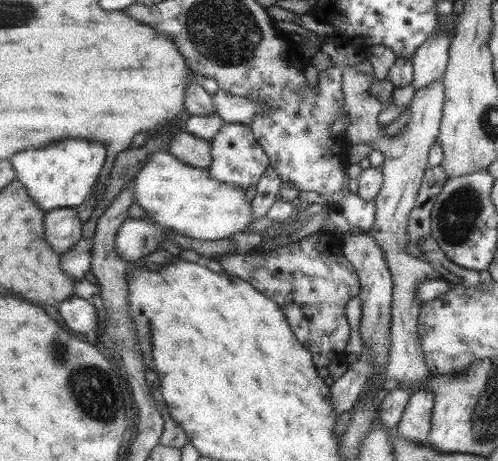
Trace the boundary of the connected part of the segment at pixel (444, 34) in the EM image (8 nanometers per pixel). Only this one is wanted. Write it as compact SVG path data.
M438 29L413 56L415 91L440 80L448 69L454 36L449 30Z

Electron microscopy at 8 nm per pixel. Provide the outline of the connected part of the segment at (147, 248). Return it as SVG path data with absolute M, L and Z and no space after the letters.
M127 219L116 240L116 249L123 260L135 262L161 248L167 234L159 223L141 219Z

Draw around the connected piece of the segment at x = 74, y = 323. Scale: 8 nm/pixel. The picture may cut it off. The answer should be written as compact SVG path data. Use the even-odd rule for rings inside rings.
M73 297L63 301L58 307L60 315L65 318L68 328L83 334L95 332L99 326L99 316L92 301Z

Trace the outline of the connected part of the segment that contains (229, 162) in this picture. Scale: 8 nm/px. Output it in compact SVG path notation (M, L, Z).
M225 123L219 134L211 142L214 162L208 168L211 176L225 184L237 184L241 190L247 190L261 180L265 170L271 165L267 152L255 138L250 125Z

